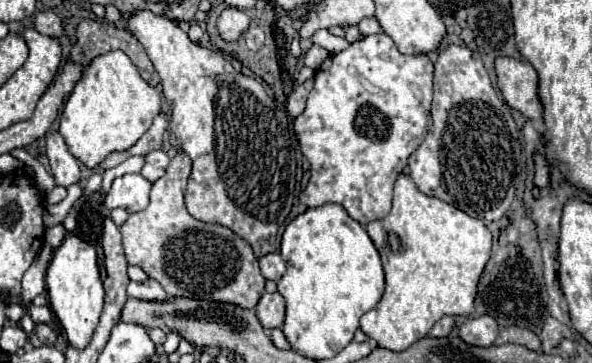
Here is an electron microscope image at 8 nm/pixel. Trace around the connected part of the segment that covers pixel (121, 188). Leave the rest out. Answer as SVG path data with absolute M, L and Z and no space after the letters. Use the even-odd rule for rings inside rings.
M126 174L112 182L106 194L104 208L124 208L126 212L140 212L148 206L148 194L152 184L140 174Z

